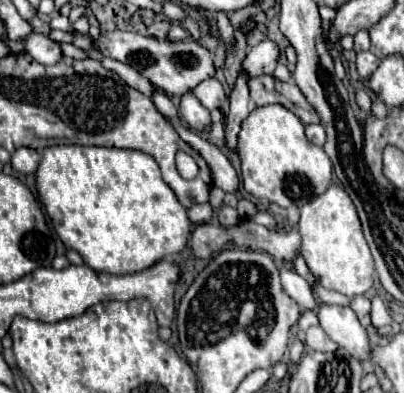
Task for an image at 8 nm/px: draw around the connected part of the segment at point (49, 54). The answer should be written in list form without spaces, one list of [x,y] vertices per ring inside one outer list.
[[[29,33],[23,41],[25,51],[43,65],[55,65],[61,57],[61,49],[57,43],[53,43],[47,35],[41,33]]]

